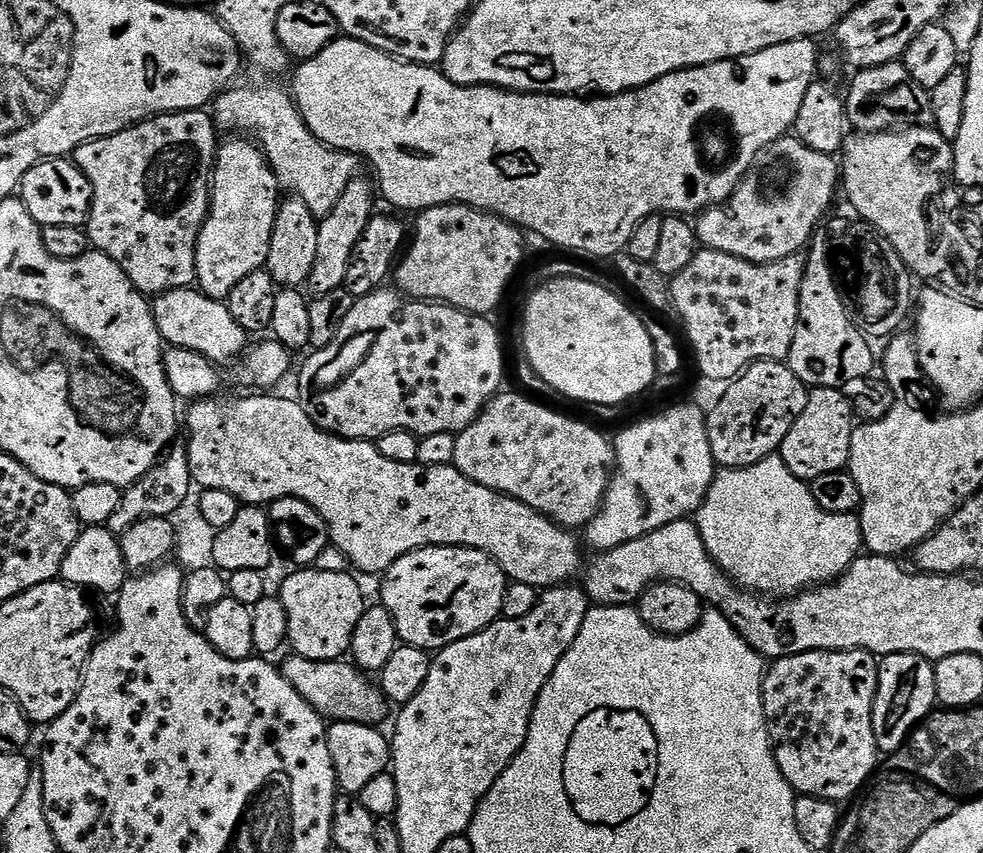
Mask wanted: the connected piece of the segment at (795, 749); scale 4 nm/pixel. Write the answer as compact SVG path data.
M850 650L849 652L803 652L793 656L783 656L780 660L772 660L767 665L762 686L762 706L768 723L768 738L772 742L772 750L776 753L776 761L782 770L782 774L790 782L793 792L802 796L816 796L819 800L831 800L841 802L848 800L868 779L876 768L876 756L878 749L874 738L874 726L872 725L872 711L876 701L876 691L880 681L880 666L877 657L870 652L862 650Z

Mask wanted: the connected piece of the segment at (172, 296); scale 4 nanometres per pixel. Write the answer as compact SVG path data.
M195 287L163 292L161 296L151 301L151 306L152 317L165 345L173 348L189 348L202 354L207 360L221 362L220 360L235 361L249 343L247 342L250 340L249 333L244 332L242 326L234 322L234 318L230 318L227 303L212 300Z

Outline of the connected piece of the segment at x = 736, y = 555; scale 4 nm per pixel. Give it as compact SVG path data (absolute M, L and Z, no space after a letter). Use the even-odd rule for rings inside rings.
M778 454L767 456L749 468L717 471L699 512L695 513L694 523L705 544L714 546L716 564L732 581L745 590L772 598L791 598L813 586L831 584L861 555L864 543L859 519L852 514L843 516L822 510L814 502L811 487L790 474L790 466Z

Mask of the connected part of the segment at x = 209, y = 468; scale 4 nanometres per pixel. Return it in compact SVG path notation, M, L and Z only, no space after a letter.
M248 394L245 395L248 396L245 400L209 398L193 403L189 407L192 409L188 412L188 440L186 439L188 465L190 466L193 481L201 489L221 488L226 490L226 494L234 494L234 498L238 498L248 506L268 506L271 505L272 501L281 500L287 496L293 496L310 506L314 506L314 510L318 510L318 514L322 514L322 518L326 522L331 547L342 550L342 554L346 554L349 565L353 569L357 568L357 570L355 569L357 573L377 572L377 574L383 574L387 572L390 566L394 566L394 562L398 562L398 558L402 558L419 548L431 548L433 546L473 548L483 552L485 556L490 557L500 567L501 572L508 577L509 581L528 583L537 590L547 590L563 585L565 582L571 581L568 579L579 570L581 541L577 537L576 541L572 537L575 535L569 529L560 527L549 516L536 512L530 506L518 502L512 496L504 496L501 492L495 492L470 478L466 478L452 464L426 466L425 464L417 463L390 462L386 458L382 458L382 454L376 449L375 443L367 440L341 440L339 436L323 432L310 418L310 414L306 414L306 410L300 405L299 399L287 400L284 396L272 395L276 394Z

